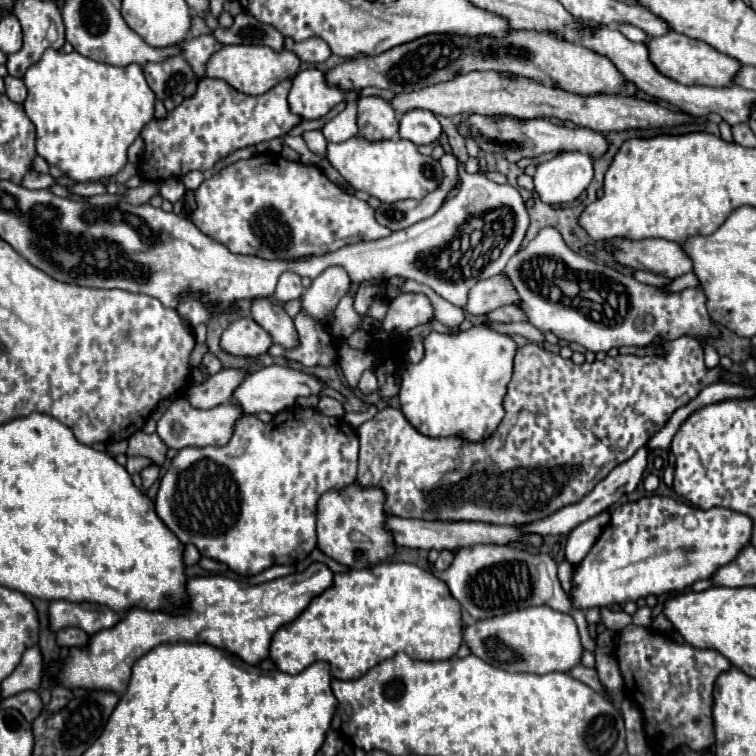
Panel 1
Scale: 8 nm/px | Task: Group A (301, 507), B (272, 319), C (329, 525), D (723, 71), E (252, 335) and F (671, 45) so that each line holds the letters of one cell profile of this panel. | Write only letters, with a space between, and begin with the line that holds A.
A
B
C
D F
E

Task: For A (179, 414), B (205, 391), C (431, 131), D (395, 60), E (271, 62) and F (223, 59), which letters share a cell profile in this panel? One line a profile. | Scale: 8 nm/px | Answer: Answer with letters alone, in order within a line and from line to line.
A
B
C
D
E F

